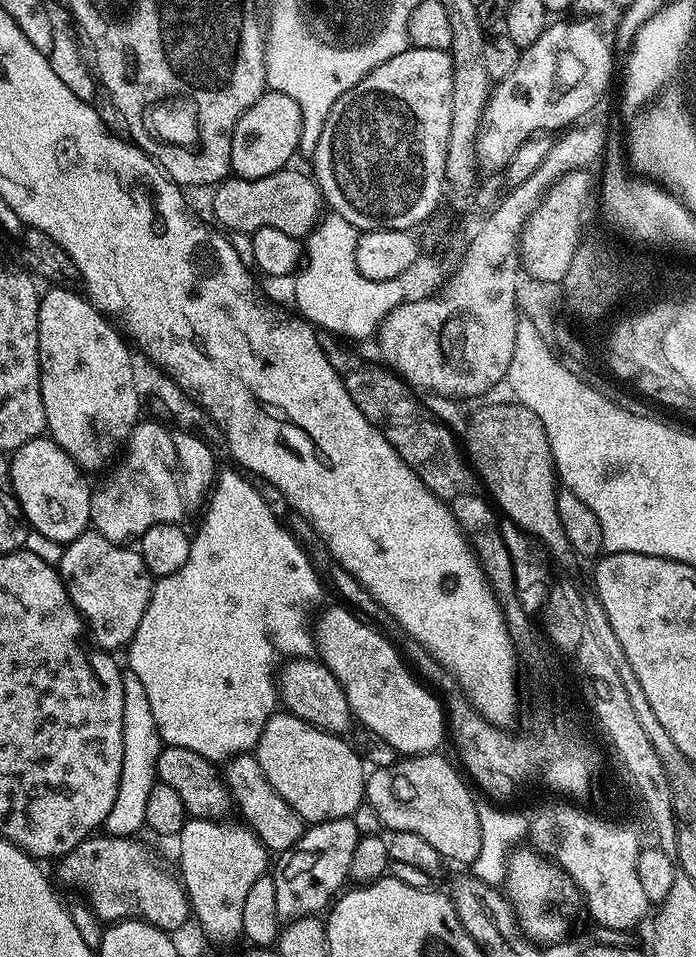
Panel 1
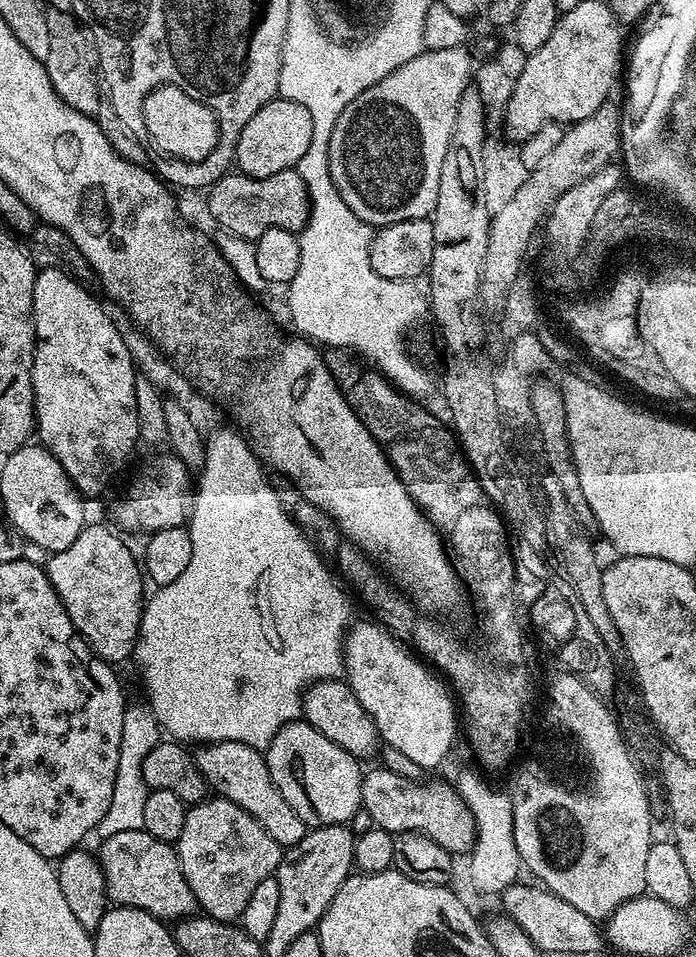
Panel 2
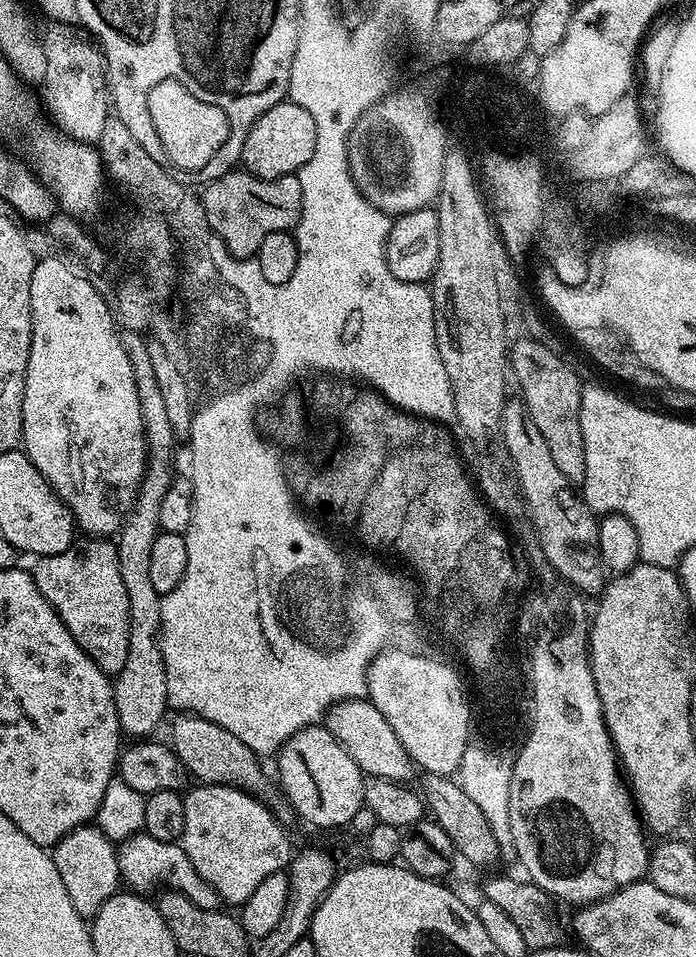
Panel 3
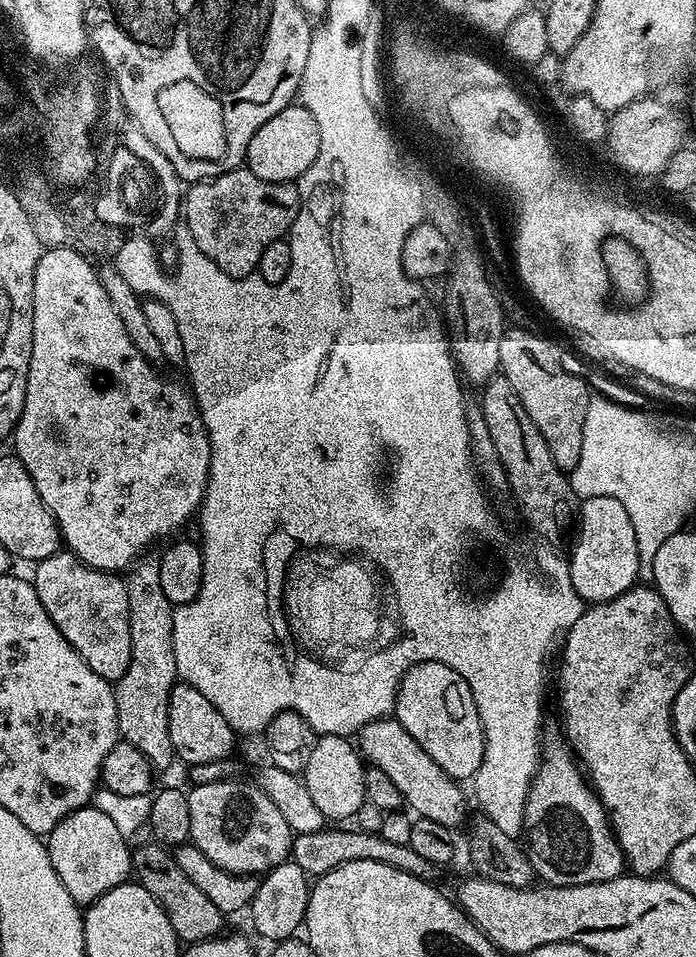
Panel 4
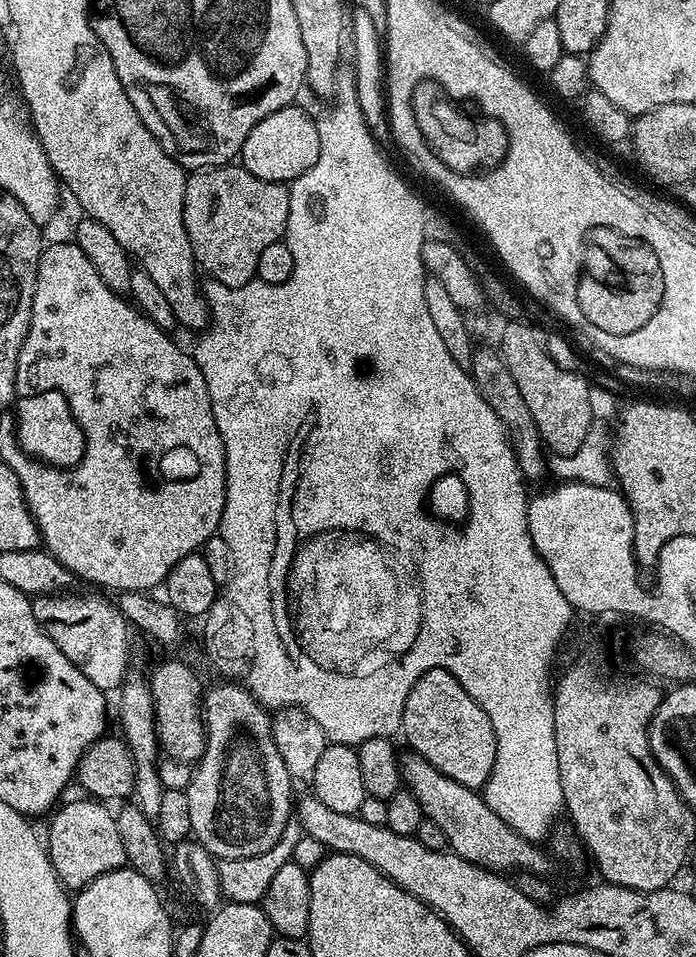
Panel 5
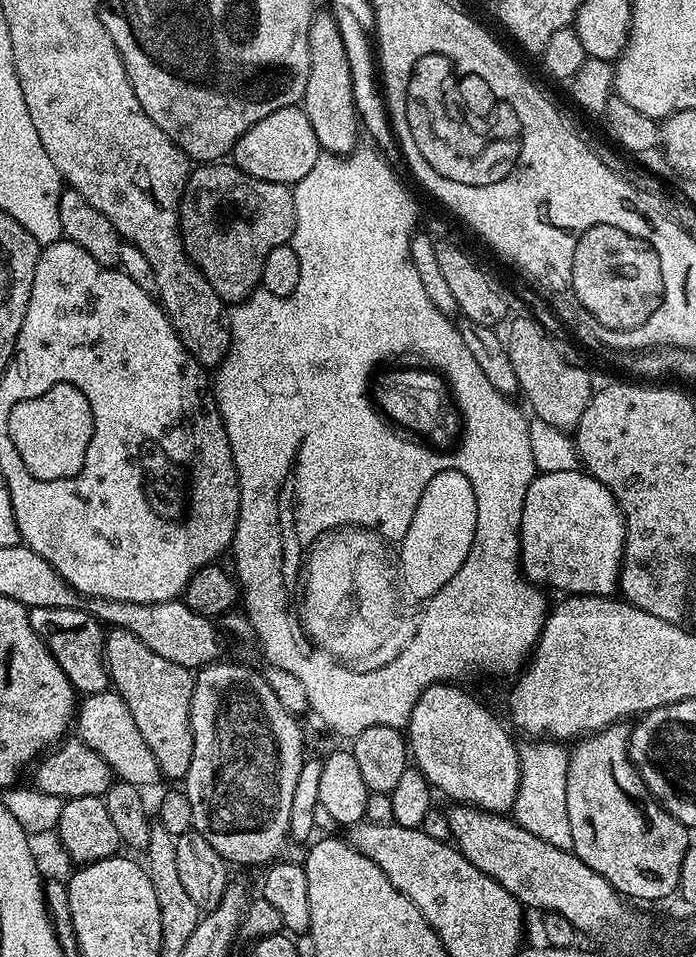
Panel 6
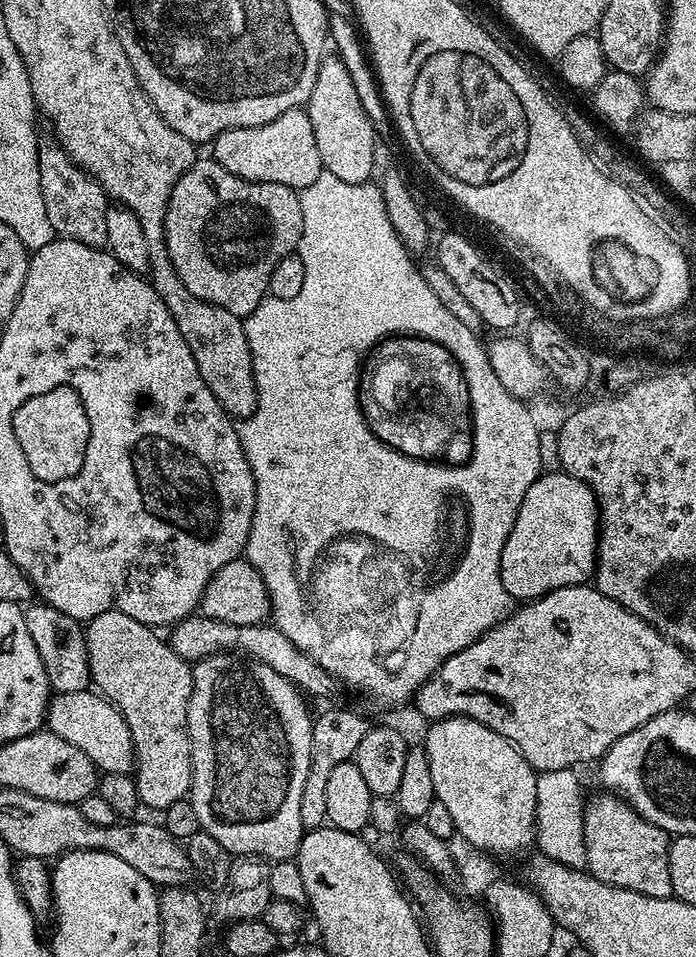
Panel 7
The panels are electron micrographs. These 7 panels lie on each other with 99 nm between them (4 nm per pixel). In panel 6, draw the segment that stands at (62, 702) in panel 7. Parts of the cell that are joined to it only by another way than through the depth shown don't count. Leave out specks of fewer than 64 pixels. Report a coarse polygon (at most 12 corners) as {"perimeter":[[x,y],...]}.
{"perimeter":[[114,690],[87,695],[74,728],[121,783],[161,783],[160,767]]}

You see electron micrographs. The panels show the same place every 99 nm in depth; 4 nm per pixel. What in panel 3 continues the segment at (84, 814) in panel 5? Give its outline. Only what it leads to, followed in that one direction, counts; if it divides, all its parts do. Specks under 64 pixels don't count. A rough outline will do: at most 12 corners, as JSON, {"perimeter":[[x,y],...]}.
{"perimeter":[[98,826],[50,855],[74,910],[94,918],[121,887],[117,845]]}

